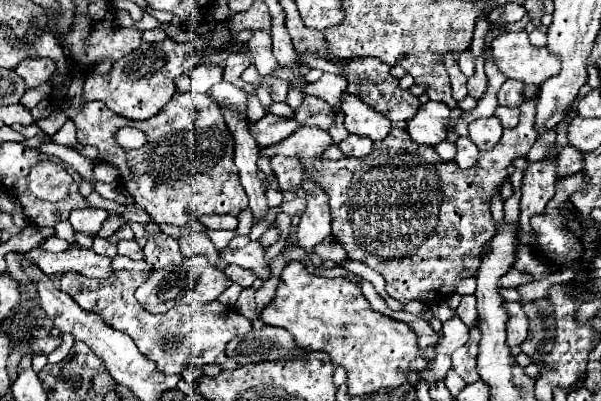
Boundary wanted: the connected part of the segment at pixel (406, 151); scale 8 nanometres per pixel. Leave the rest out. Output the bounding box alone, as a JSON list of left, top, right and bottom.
[300,97,537,303]

